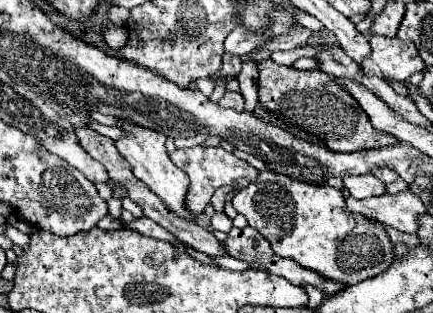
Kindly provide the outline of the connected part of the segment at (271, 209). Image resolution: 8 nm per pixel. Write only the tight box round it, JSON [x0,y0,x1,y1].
[231,171,395,285]

